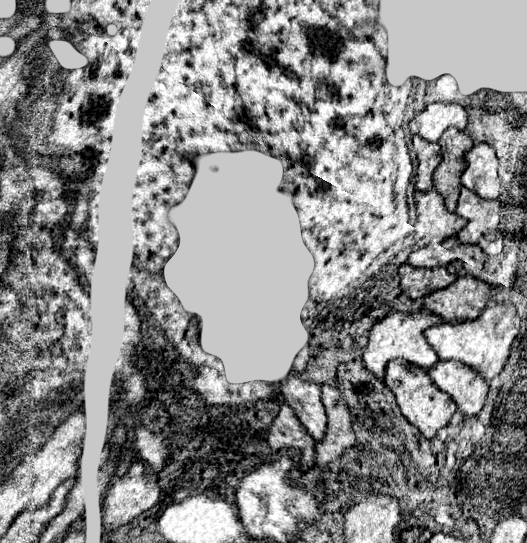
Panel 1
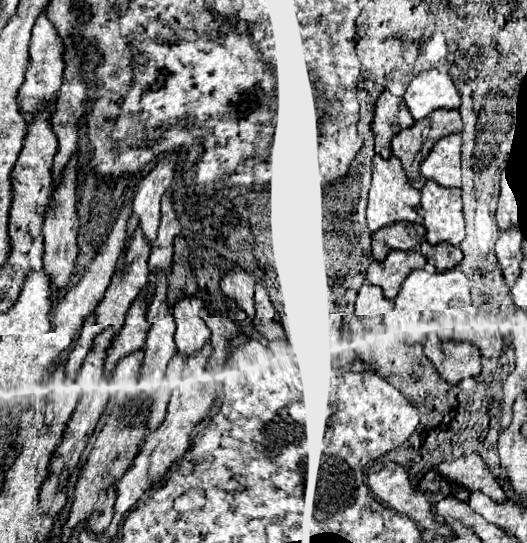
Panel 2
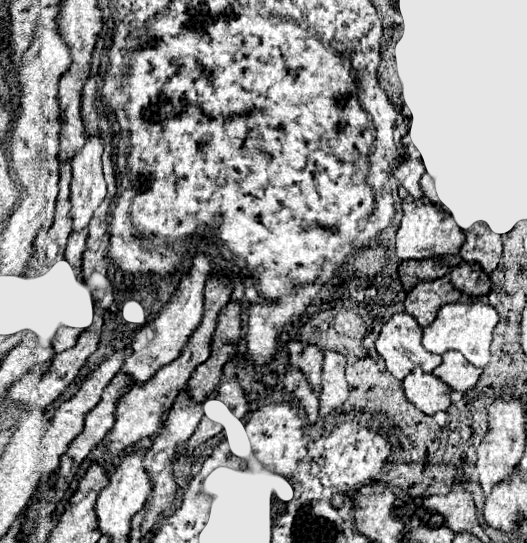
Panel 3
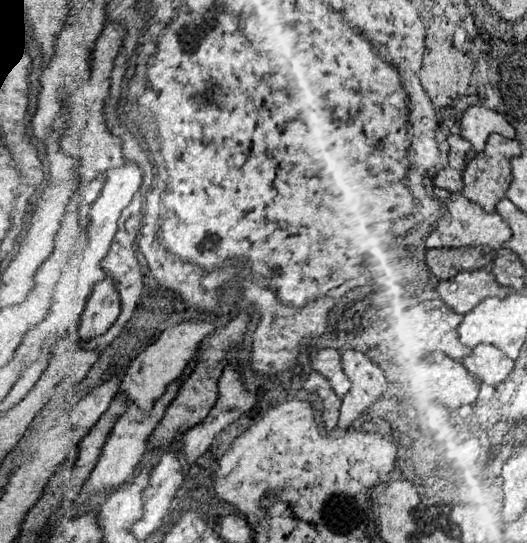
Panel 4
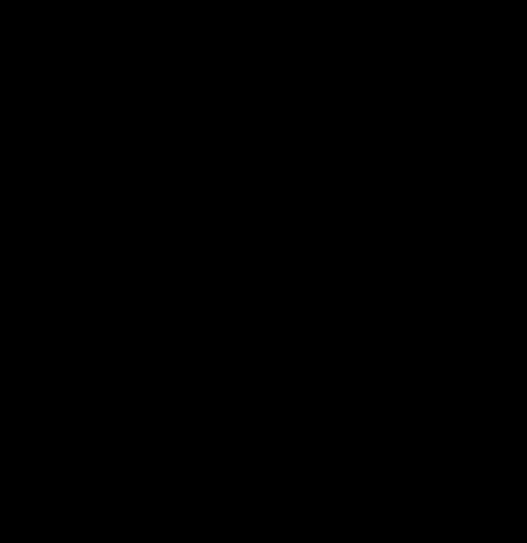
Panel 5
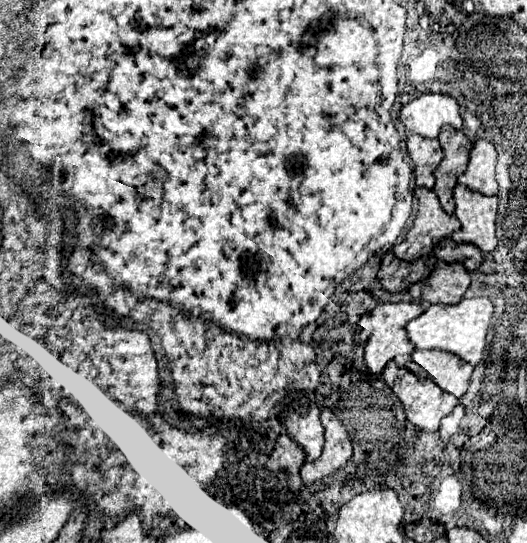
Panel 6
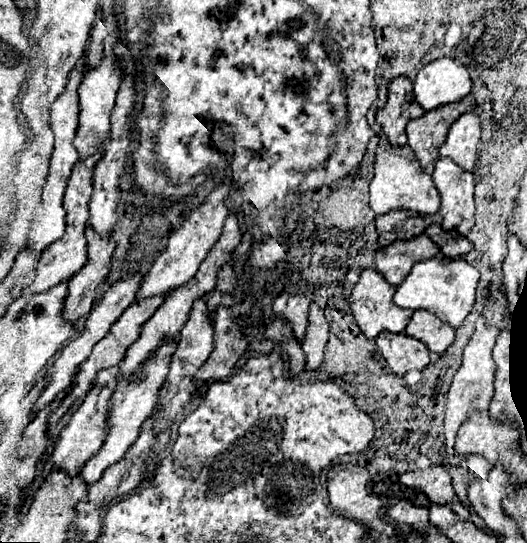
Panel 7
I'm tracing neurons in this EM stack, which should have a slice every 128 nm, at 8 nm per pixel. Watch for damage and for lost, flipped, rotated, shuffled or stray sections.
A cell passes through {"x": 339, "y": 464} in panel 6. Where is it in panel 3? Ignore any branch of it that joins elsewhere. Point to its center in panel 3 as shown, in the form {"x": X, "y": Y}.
{"x": 335, "y": 392}

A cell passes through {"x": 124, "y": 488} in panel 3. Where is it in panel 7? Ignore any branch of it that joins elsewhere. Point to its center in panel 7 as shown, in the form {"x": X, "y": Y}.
{"x": 131, "y": 405}

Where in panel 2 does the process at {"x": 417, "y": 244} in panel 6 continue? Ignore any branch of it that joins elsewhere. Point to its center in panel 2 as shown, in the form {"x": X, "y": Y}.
{"x": 391, "y": 197}

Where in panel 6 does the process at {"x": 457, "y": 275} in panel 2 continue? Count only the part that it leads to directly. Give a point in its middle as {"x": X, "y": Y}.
{"x": 460, "y": 328}

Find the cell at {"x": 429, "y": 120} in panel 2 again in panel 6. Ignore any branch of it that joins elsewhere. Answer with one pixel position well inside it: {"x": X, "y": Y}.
{"x": 457, "y": 147}

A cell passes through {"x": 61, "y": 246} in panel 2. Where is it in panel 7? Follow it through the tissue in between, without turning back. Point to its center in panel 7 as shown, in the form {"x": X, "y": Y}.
{"x": 82, "y": 288}

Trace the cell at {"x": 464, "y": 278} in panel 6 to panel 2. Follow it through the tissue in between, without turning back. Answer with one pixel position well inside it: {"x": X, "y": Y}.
{"x": 389, "y": 275}

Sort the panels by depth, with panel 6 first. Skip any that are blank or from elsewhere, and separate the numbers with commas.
6, 1, 4, 3, 7, 2

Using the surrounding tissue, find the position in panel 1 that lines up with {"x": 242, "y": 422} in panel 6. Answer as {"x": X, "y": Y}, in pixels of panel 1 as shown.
{"x": 232, "y": 412}

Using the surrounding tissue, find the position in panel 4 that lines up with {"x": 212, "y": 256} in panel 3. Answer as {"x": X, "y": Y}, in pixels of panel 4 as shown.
{"x": 252, "y": 256}

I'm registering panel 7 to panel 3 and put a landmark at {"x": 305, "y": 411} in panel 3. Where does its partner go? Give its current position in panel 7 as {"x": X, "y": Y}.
{"x": 281, "y": 378}

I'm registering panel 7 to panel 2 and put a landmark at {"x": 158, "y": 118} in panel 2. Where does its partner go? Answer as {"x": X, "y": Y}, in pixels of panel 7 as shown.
{"x": 213, "y": 100}

